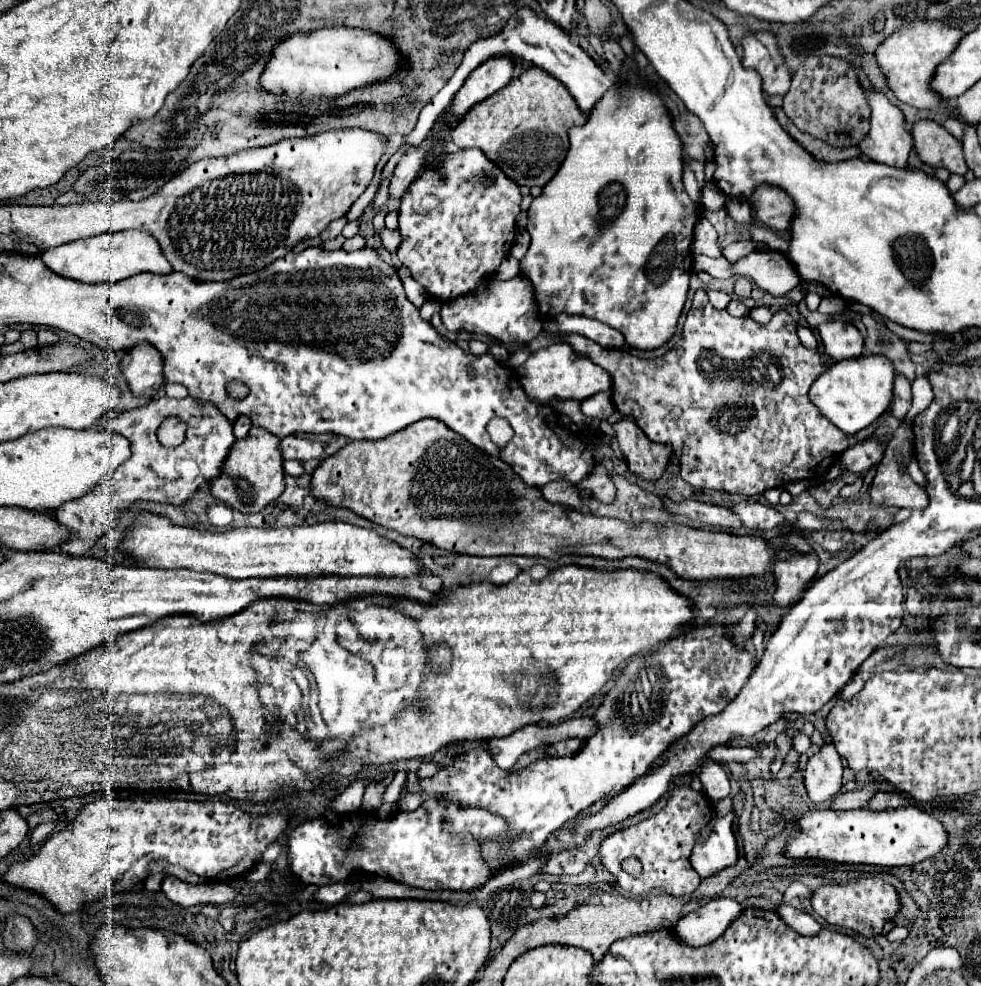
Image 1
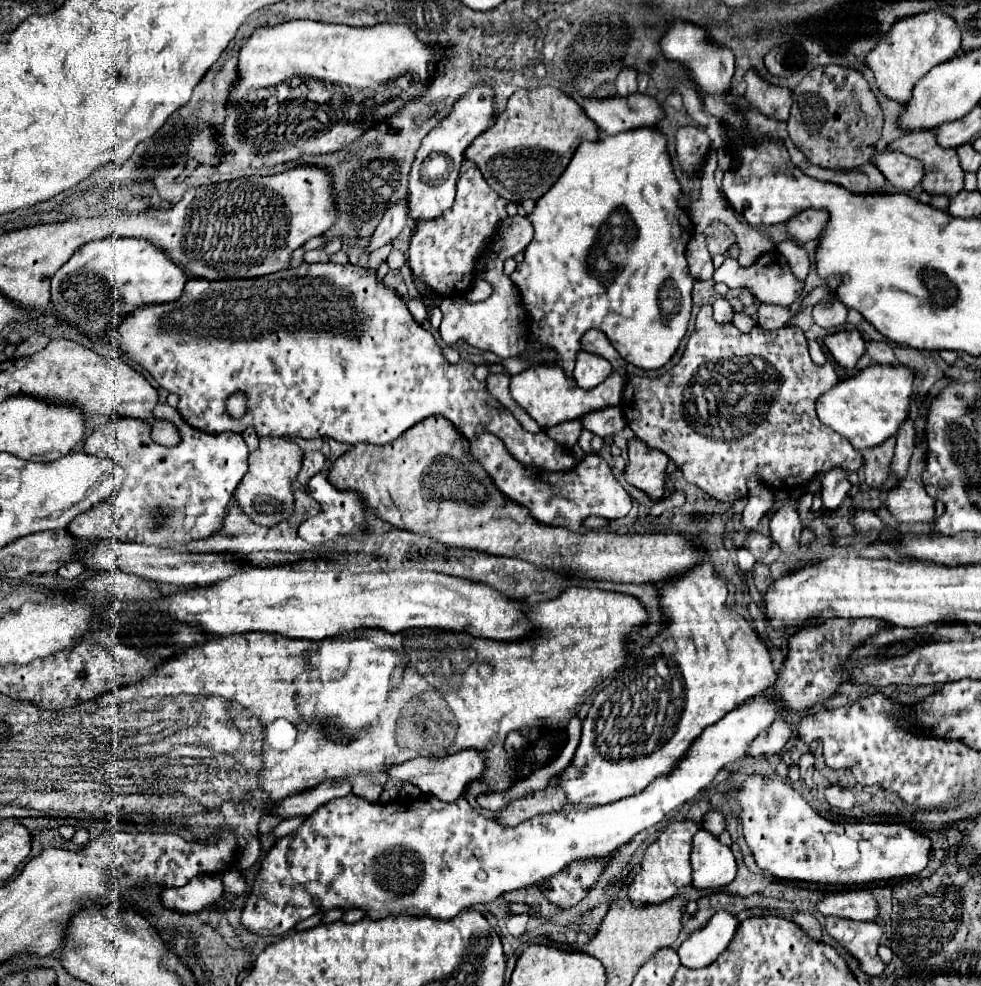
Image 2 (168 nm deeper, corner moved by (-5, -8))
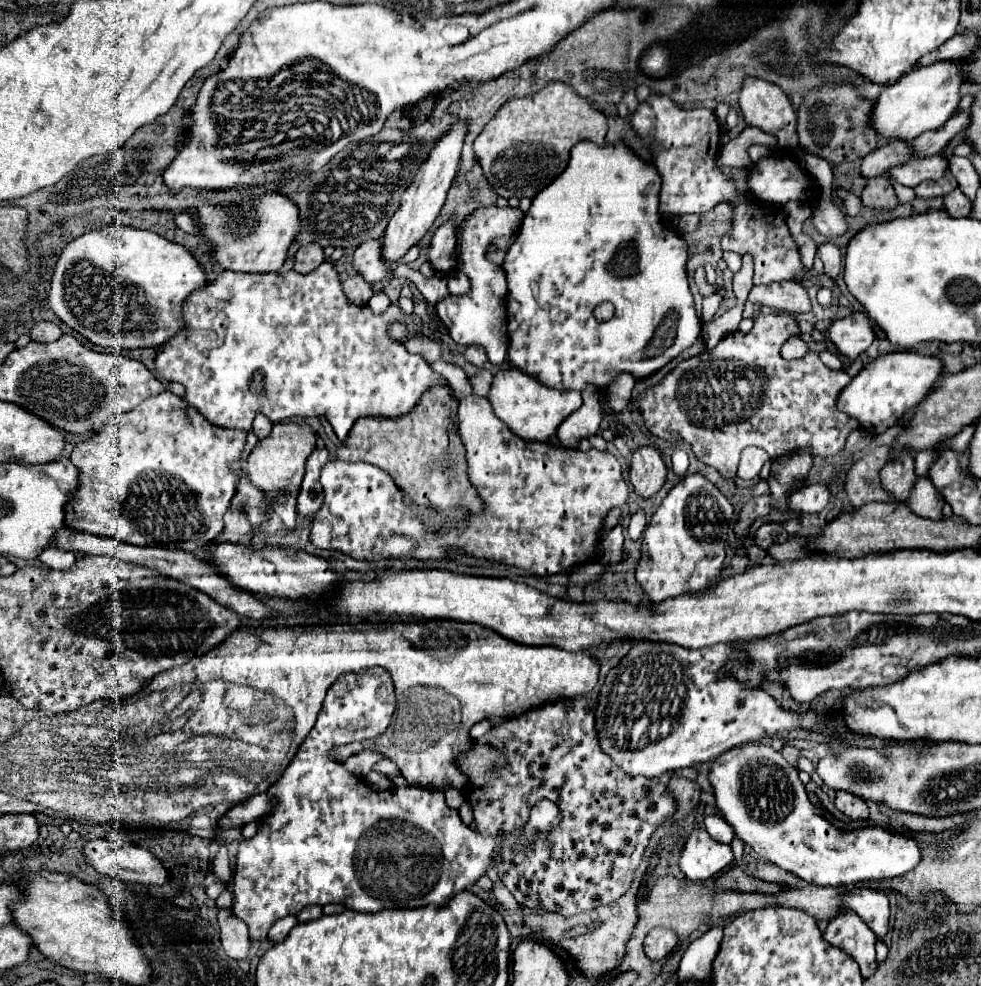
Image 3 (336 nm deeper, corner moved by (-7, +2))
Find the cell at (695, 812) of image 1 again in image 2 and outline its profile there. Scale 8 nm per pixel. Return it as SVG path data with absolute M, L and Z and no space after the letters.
M692 820L682 822L670 822L656 842L652 842L644 852L642 872L634 878L634 882L628 888L628 898L638 900L644 904L660 904L664 898L672 898L682 888L692 884L690 878L690 850L692 850L692 836L700 830L700 826Z

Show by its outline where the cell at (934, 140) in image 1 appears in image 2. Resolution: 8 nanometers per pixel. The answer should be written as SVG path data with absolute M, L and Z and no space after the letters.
M908 132L888 144L888 150L900 150L904 154L910 154L912 158L918 158L924 164L926 176L922 180L922 188L930 196L942 194L954 198L962 190L964 170L960 168L958 154L954 148L938 146L934 132Z

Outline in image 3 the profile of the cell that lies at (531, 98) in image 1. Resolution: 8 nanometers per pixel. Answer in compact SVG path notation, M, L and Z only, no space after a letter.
M550 82L524 98L508 100L474 140L476 158L486 180L504 198L534 198L568 164L570 150L580 140L604 144L606 116L564 82Z

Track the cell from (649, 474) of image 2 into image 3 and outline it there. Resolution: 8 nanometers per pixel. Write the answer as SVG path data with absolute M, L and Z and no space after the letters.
M652 446L634 450L630 464L630 482L642 498L654 496L666 482L666 464L660 452Z

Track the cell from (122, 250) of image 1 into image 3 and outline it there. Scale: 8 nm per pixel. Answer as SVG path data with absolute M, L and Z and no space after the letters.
M110 224L100 230L90 230L62 250L50 288L50 308L72 330L88 338L92 344L110 348L158 348L180 328L180 306L190 292L206 284L206 274L192 254L174 242L150 230L134 226Z

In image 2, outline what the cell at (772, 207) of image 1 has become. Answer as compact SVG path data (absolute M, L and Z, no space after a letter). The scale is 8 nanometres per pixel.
M806 210L786 222L788 234L798 242L806 244L810 240L818 240L824 226L828 224L828 212L826 210Z

